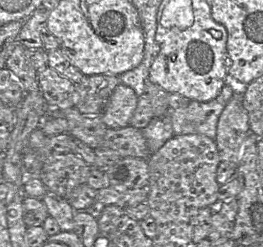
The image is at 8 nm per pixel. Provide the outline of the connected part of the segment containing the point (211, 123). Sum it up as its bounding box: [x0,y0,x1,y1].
[169,75,243,138]

